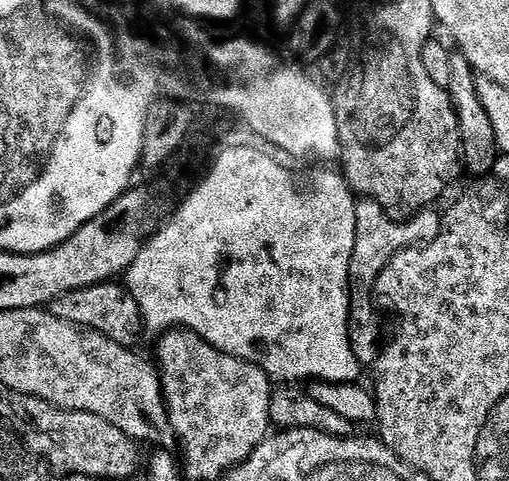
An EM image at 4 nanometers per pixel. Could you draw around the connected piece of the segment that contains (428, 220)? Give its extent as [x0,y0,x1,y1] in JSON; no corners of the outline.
[350,199,443,283]

